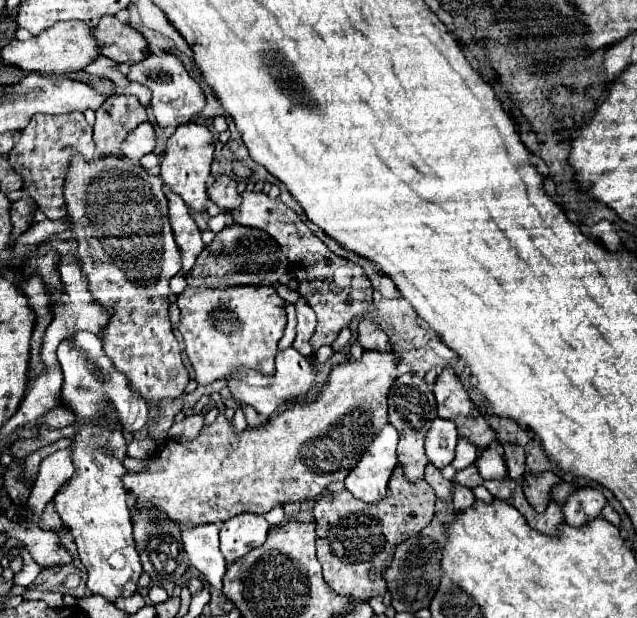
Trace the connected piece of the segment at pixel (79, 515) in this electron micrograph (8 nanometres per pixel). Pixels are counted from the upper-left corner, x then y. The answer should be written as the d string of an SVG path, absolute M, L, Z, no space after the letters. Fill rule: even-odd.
M103 400L101 404L105 410L93 418L81 418L75 414L73 426L79 430L69 444L69 450L73 452L75 472L55 492L53 504L75 538L79 558L89 576L87 588L93 594L101 594L109 602L115 602L119 596L131 596L137 590L135 582L141 576L141 562L133 540L127 490L123 488L121 480L127 474L127 468L123 466L123 460L127 458L123 428L111 402ZM109 422L113 422L117 430L107 430Z

